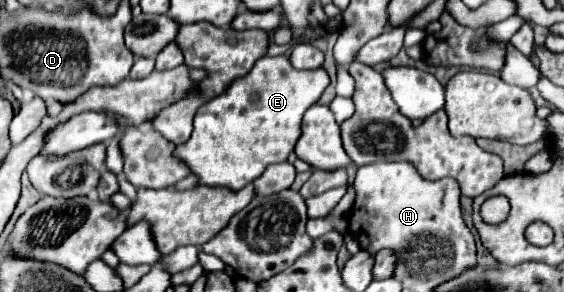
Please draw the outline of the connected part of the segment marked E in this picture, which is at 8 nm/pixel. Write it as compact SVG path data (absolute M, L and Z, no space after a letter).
M265 56L247 76L235 80L223 96L199 108L195 130L185 144L175 148L175 156L197 176L199 186L239 192L255 182L269 164L287 160L299 138L305 110L319 100L329 82L331 78L323 68L297 70L287 56Z

